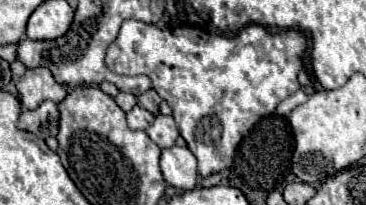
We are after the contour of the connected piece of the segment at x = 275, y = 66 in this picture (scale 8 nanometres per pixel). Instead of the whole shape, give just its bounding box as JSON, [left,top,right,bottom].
[106,20,306,178]

